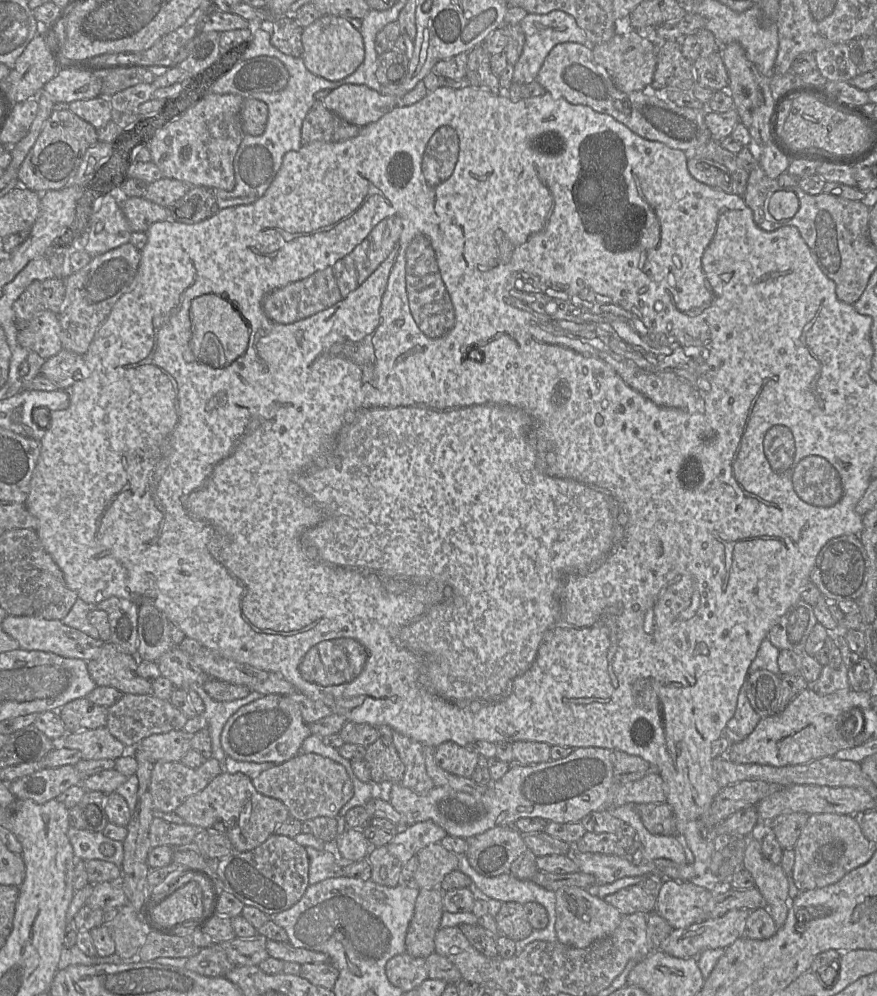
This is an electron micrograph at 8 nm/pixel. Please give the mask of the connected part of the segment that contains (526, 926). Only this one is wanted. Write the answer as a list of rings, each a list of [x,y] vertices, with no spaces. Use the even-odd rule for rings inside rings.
[[[517,902],[502,903],[495,920],[500,935],[514,941],[527,938],[533,931],[524,905]]]

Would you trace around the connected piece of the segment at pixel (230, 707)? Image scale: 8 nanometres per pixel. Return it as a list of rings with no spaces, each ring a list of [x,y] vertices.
[[[196,684],[191,685],[191,690],[194,690],[204,703],[203,719],[205,728],[210,733],[212,742],[212,757],[222,765],[224,771],[224,761],[226,754],[221,745],[221,733],[228,719],[241,707],[253,702],[262,697],[257,692],[250,692],[246,697],[230,702],[219,702],[212,699],[203,687]]]

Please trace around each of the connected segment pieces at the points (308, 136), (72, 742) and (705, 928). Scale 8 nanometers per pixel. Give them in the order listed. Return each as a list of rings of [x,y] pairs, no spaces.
[[[316,100],[301,126],[301,144],[341,142],[359,134],[360,126],[348,123]]]
[[[106,727],[67,732],[65,747],[79,751],[85,760],[115,761],[127,753],[126,747],[113,737]]]
[[[734,909],[688,928],[674,929],[660,950],[675,958],[690,959],[709,949],[726,949],[742,937],[750,913],[748,909]]]

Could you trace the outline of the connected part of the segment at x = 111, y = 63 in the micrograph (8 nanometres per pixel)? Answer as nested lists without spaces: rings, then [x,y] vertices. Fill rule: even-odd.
[[[201,7],[176,30],[159,39],[151,48],[142,52],[109,53],[89,58],[84,64],[87,71],[98,71],[109,67],[174,67],[180,49],[198,35],[196,21],[202,12]]]

